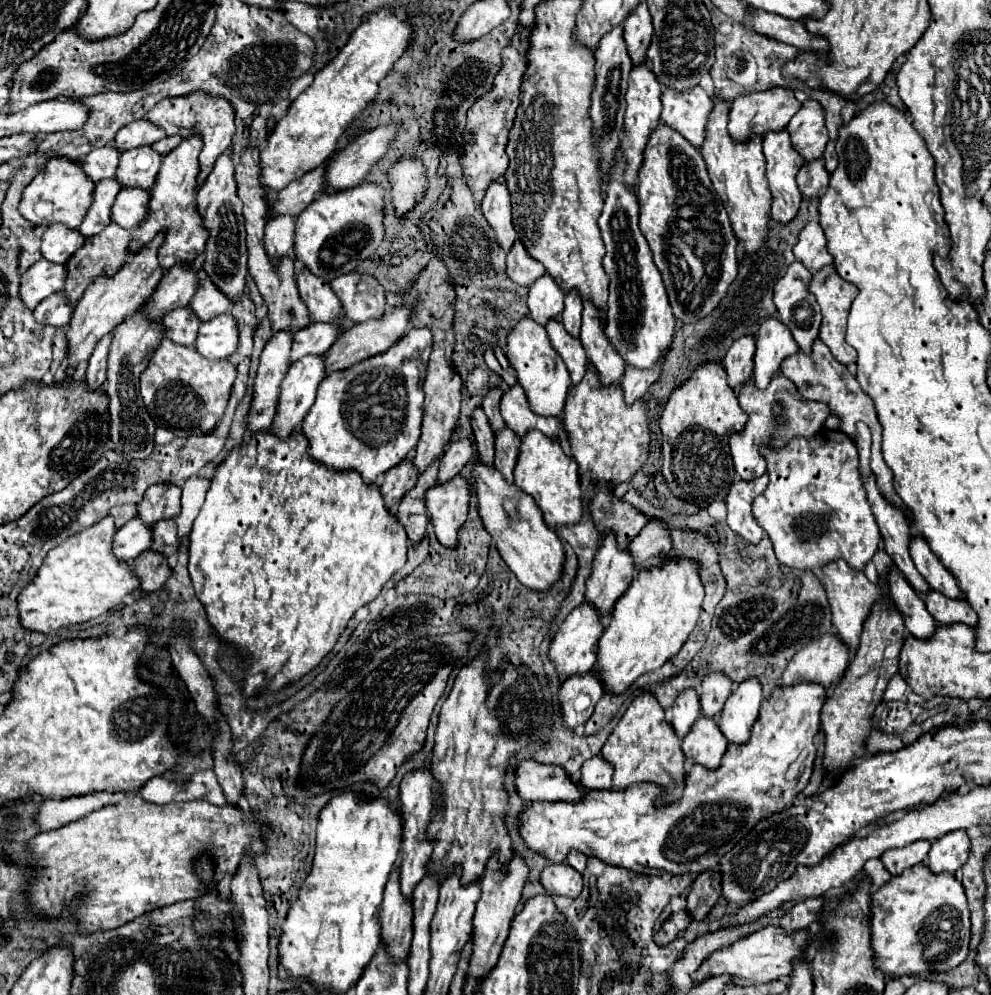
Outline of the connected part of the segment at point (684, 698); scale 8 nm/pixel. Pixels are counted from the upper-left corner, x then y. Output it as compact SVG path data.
M684 689L684 693L680 693L672 703L672 713L674 713L672 719L674 731L682 739L690 731L696 717L700 715L700 699L696 689Z

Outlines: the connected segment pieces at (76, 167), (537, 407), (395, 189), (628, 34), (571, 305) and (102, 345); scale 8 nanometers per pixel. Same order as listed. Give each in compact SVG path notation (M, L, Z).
M52 157L48 159L46 167L24 189L20 201L20 213L32 225L64 223L66 227L76 229L80 227L86 211L94 203L94 185L96 183L88 175L84 175L84 169L78 161L72 161L68 157Z
M522 319L508 335L506 357L510 359L510 365L516 371L518 383L526 391L530 407L538 415L556 415L558 417L564 409L564 401L566 401L572 381L570 381L570 373L564 365L562 357L556 355L556 349L552 349L546 329L540 327L534 319Z
M402 159L400 163L392 165L388 169L388 177L392 181L392 201L396 205L398 215L412 209L412 205L418 201L418 195L424 193L426 177L424 167L416 159Z
M640 1L636 13L632 13L628 21L624 21L624 41L628 45L628 53L634 65L646 61L646 51L652 39L652 31L654 29L652 29L652 17L648 13L648 5Z
M572 291L572 293L566 293L566 307L560 315L560 321L564 323L566 331L570 335L578 335L580 333L580 323L582 323L582 297Z
M108 333L108 337L102 337L98 341L86 369L86 383L90 389L98 389L106 381L106 369L108 369L108 347L112 343L114 333Z

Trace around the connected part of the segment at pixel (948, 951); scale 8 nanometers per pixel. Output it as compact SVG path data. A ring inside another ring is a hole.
M916 841L916 845L892 849L880 857L892 875L900 875L906 869L900 877L892 877L888 883L884 883L872 895L870 905L872 949L874 957L878 959L876 967L890 977L948 971L960 965L968 955L970 909L964 885L954 873L932 873L926 865L922 865L928 851L930 841Z

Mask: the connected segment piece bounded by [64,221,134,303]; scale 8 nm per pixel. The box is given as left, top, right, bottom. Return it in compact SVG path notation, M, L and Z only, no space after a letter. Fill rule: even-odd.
M114 221L100 233L92 235L86 239L86 243L70 257L68 261L68 279L66 279L66 285L64 285L64 293L68 297L70 303L76 303L86 287L102 273L116 273L128 259L134 257L134 253L128 249L128 241L132 241L132 235L130 231L126 229L120 229L120 225L116 225Z

